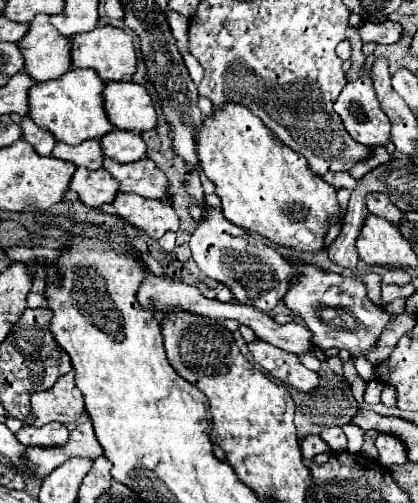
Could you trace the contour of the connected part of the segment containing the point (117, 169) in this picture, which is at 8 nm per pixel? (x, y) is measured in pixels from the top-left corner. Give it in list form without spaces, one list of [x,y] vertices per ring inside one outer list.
[[[106,158],[104,168],[120,182],[120,192],[134,192],[142,198],[154,198],[154,200],[170,198],[168,180],[150,158],[142,158],[130,164],[118,164]]]

